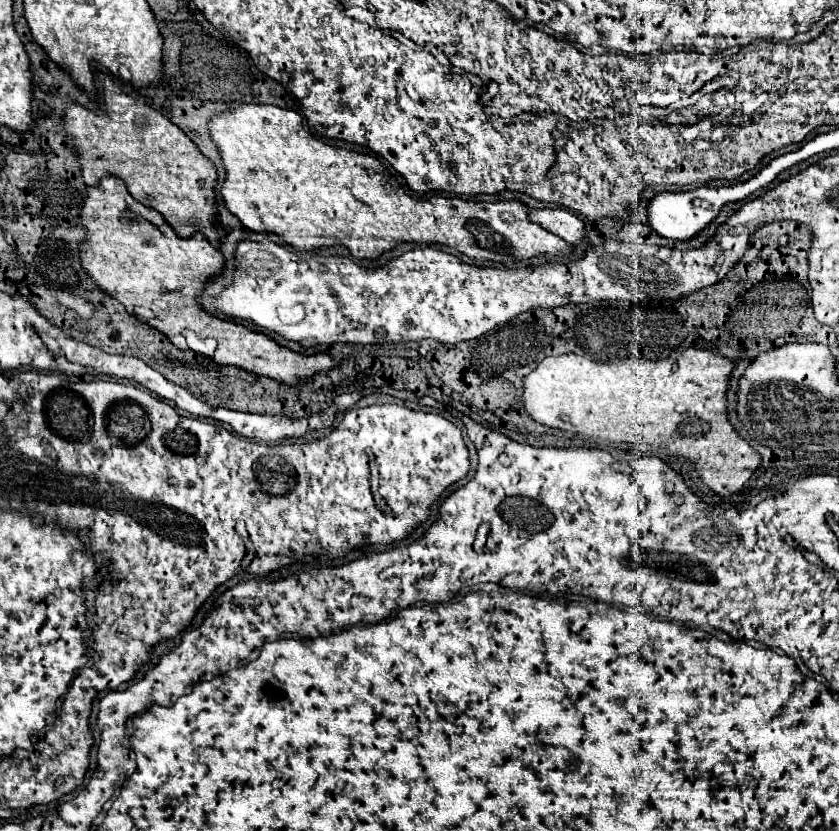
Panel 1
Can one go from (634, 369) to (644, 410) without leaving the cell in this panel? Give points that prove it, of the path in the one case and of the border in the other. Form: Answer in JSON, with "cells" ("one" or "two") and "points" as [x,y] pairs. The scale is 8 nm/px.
{"cells":"one","points":[[642,380]]}

